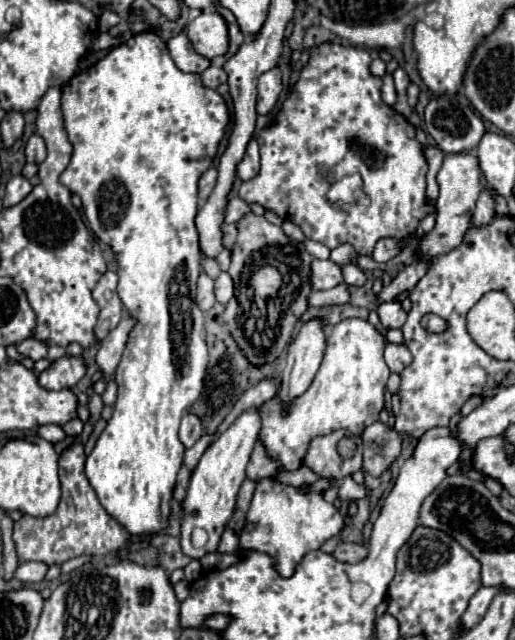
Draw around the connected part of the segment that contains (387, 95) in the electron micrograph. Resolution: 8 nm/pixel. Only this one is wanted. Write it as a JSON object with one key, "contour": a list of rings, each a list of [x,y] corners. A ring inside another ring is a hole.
{"contour":[[[386,73],[383,77],[383,85],[381,88],[381,97],[385,104],[393,106],[397,99],[397,93],[394,85],[393,76]]]}

